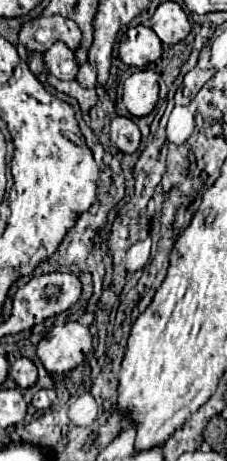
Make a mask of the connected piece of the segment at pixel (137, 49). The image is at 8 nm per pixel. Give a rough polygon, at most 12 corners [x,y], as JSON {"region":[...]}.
{"region":[[131,26],[119,42],[127,66],[145,68],[163,52],[159,36]]}

